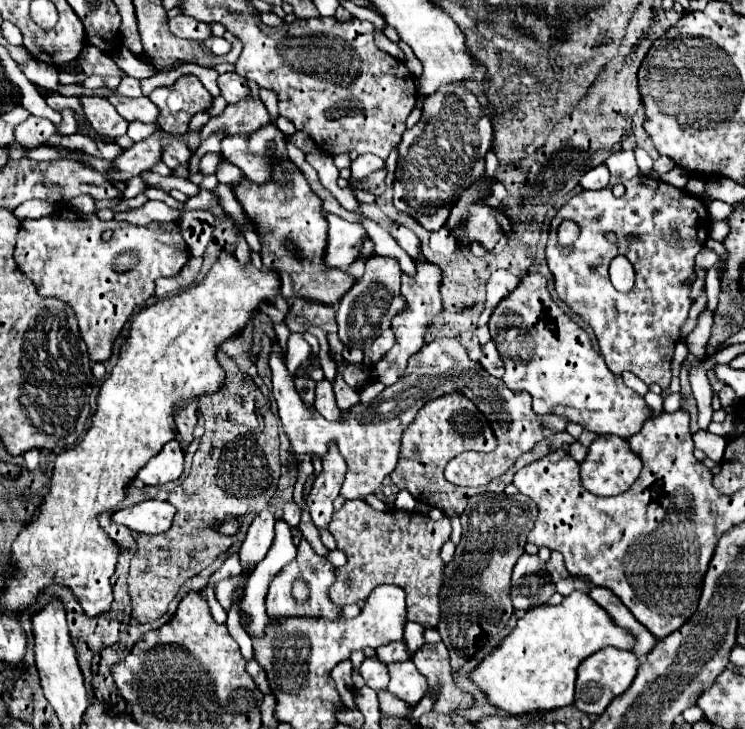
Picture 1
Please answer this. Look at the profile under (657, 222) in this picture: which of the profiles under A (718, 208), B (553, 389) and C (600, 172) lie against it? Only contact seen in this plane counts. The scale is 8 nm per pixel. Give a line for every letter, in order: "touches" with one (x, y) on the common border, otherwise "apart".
A: touches (708, 213)
B: touches (607, 365)
C: touches (597, 189)

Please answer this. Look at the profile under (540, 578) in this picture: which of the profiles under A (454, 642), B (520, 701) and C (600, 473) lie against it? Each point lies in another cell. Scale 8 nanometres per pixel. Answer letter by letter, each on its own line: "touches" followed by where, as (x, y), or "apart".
A: touches (510, 583)
B: touches (533, 607)
C: apart

